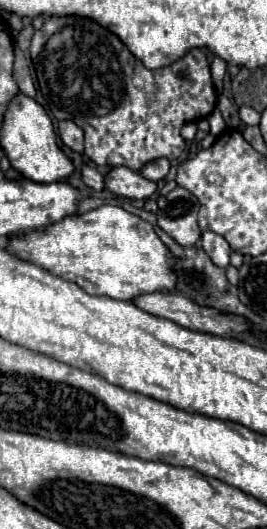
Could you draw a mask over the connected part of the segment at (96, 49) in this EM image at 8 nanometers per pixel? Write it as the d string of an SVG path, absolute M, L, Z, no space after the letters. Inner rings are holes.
M69 16L45 20L43 28L33 36L31 58L41 94L51 114L57 120L73 120L79 128L83 128L85 156L99 166L127 166L139 172L147 162L157 158L169 158L171 162L177 160L185 150L185 140L179 134L181 126L209 116L217 104L207 48L193 48L165 68L147 70L115 34L93 20ZM179 74L187 74L187 80L181 80Z

